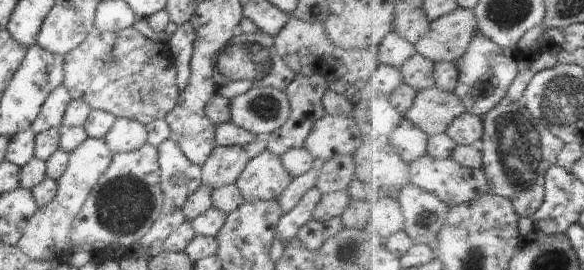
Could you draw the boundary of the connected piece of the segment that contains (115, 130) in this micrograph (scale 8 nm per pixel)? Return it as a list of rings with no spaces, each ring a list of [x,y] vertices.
[[[116,118],[105,140],[113,154],[136,151],[147,144],[147,131],[134,119]]]

